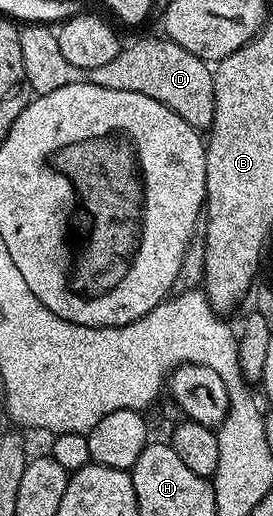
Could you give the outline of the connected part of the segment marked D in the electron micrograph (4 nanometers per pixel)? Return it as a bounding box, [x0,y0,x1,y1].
[19,23,215,130]

